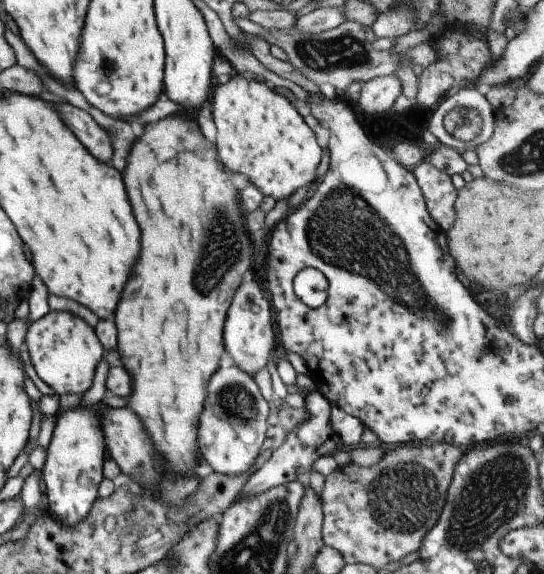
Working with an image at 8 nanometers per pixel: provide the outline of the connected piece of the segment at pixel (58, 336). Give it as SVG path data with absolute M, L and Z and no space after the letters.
M48 311L30 323L24 334L29 362L39 379L55 394L81 394L90 389L104 350L95 336L94 328L70 312Z

